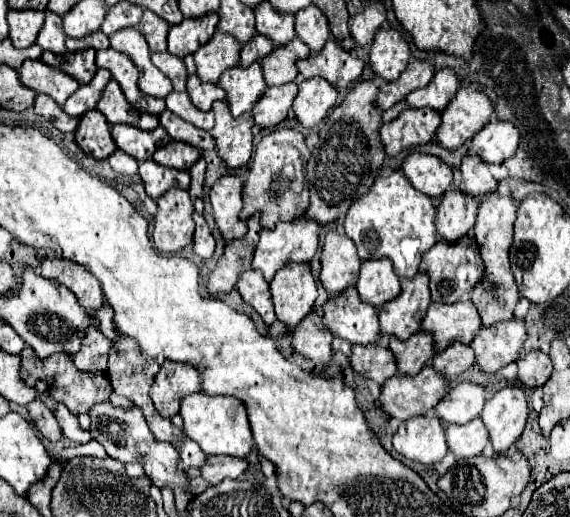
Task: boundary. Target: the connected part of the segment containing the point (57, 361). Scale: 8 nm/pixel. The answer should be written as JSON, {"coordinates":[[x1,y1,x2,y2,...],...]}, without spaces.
{"coordinates":[[25,347,25,351,21,351,21,379,27,385,35,385,37,379,43,379,49,385,51,395,59,403,63,403,73,415,89,413,91,407,95,407,99,403,107,403,109,395,113,393,111,381,103,371,79,371,73,365,71,357,65,353,55,353,53,357,39,359,31,347]]}

